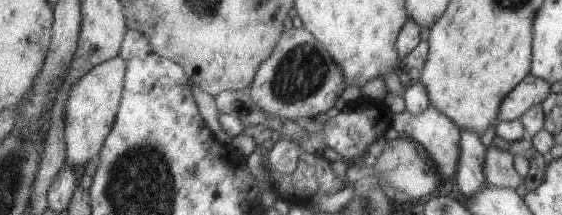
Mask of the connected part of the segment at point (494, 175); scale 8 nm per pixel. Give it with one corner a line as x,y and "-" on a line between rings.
488,147
485,160
485,175
490,186
516,189
524,179
514,169
514,155
508,151

